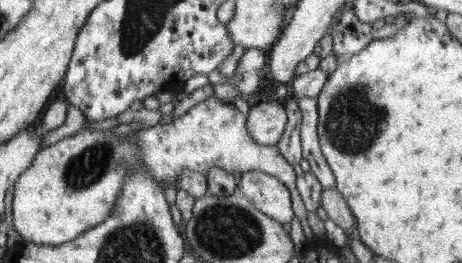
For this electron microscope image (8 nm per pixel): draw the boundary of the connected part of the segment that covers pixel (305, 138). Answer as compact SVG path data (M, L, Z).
M300 97L297 98L299 103L299 109L303 113L303 118L301 118L301 145L302 145L302 157L305 161L305 166L317 177L317 181L321 183L323 188L335 188L337 187L337 179L331 171L331 167L324 159L321 152L321 147L319 143L319 133L318 133L318 98L312 97Z

